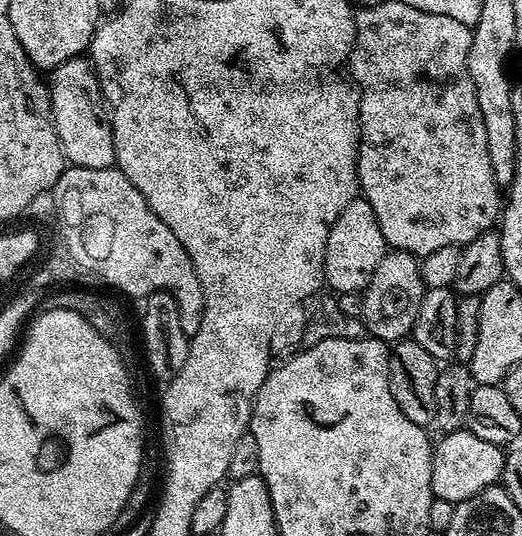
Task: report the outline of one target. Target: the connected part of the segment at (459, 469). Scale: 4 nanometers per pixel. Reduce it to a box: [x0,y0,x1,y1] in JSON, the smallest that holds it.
[431,429,506,503]

